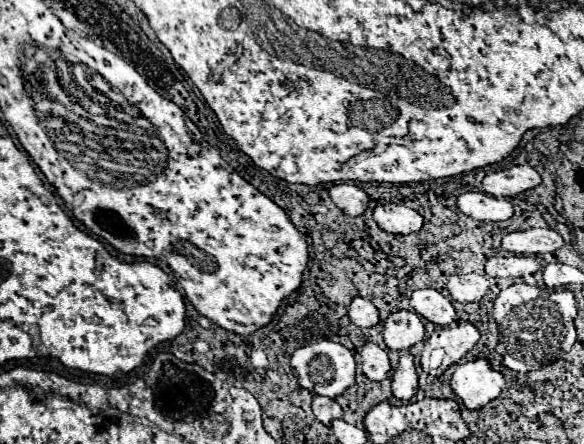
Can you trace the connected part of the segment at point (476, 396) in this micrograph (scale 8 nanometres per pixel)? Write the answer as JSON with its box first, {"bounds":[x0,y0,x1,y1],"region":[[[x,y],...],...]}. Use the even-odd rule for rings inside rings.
{"bounds":[451,357,505,409],"region":[[[477,357],[457,365],[457,371],[451,377],[451,387],[467,409],[479,409],[499,397],[505,387],[505,379],[491,367],[489,359]]]}

